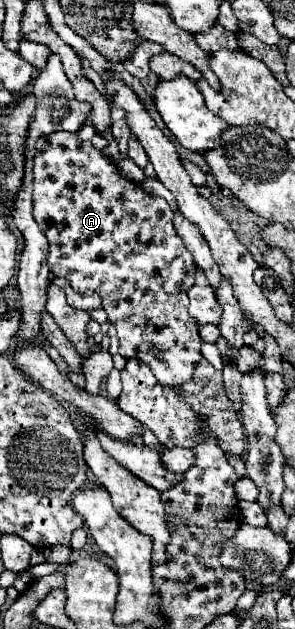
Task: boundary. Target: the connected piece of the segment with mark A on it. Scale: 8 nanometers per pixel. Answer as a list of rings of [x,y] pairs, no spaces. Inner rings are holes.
[[[57,131],[51,135],[45,135],[43,139],[37,139],[37,155],[35,155],[35,167],[33,167],[33,217],[39,223],[41,231],[45,233],[47,241],[49,241],[49,267],[51,273],[55,277],[65,277],[69,281],[69,285],[75,291],[87,291],[93,289],[101,301],[103,301],[103,309],[109,315],[109,321],[115,325],[117,329],[117,337],[119,337],[119,355],[125,359],[141,359],[143,363],[149,365],[149,369],[153,371],[153,375],[159,379],[159,383],[163,385],[181,385],[191,381],[193,377],[193,369],[195,365],[203,359],[201,357],[201,337],[197,331],[197,323],[195,319],[191,319],[191,315],[187,313],[187,289],[193,285],[193,277],[195,277],[195,261],[191,259],[191,253],[187,251],[187,247],[183,247],[183,241],[175,235],[175,227],[171,223],[171,207],[167,205],[167,201],[163,197],[151,195],[147,191],[143,191],[143,187],[135,181],[125,179],[119,169],[115,167],[115,163],[99,149],[95,149],[89,141],[81,141],[77,135],[71,135],[67,131]]]

